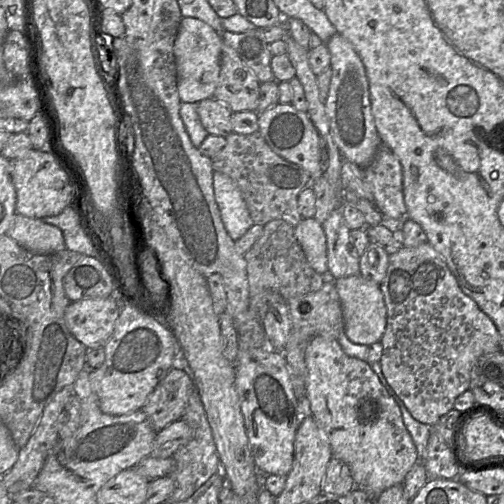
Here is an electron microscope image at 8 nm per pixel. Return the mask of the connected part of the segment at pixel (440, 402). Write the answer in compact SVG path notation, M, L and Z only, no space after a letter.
M428 242L416 247L402 247L390 254L379 288L386 307L386 327L380 340L382 373L412 417L433 426L454 409L455 399L469 389L471 371L478 358L500 351L498 330L476 302L462 292L443 257Z

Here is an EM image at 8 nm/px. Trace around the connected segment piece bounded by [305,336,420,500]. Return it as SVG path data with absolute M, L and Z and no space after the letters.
M324 336L314 337L305 352L307 366L305 401L307 411L329 442L332 455L342 460L350 469L355 488L364 491L372 500L384 490L403 484L411 468L418 461L418 454L411 435L406 429L401 410L388 394L370 365L348 356L338 341Z

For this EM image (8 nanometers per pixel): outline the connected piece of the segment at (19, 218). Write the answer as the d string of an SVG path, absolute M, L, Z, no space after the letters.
M15 213L6 234L35 253L52 254L66 249L60 228L19 213Z

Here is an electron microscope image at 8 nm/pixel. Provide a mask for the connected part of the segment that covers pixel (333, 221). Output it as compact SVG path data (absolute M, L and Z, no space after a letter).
M342 205L337 207L330 216L322 223L327 242L327 266L328 272L334 279L359 274L359 256L354 255L351 247L350 229L346 225L342 215Z

